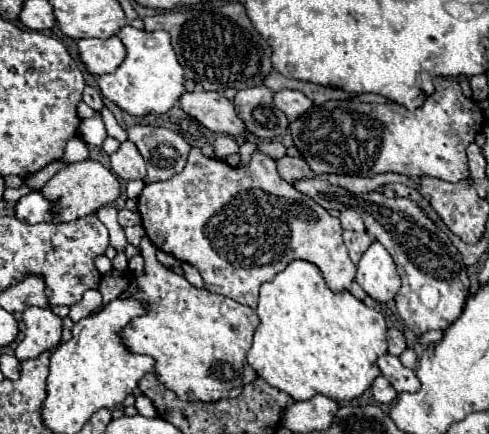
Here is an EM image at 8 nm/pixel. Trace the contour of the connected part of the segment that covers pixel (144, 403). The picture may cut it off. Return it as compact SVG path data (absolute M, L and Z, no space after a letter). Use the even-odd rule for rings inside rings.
M144 394L136 398L136 404L134 404L134 406L136 406L138 414L142 414L142 416L146 416L146 418L156 418L156 416L158 416L156 410L154 410L154 404L152 404L150 398L146 398Z

